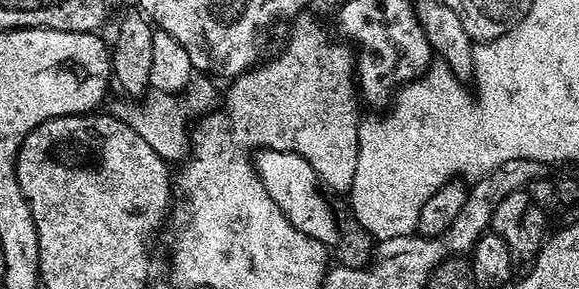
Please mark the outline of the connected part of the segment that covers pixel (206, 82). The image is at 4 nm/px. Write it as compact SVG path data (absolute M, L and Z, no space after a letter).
M199 71L194 74L194 78L186 85L185 92L180 96L163 92L161 90L150 90L143 96L141 103L127 103L119 101L109 107L112 116L115 116L128 124L133 131L138 132L140 136L152 148L155 153L163 158L167 163L182 162L191 148L191 137L188 133L188 123L184 119L197 113L195 116L205 116L212 113L221 101L220 88L217 89L213 83L214 78L206 72Z

